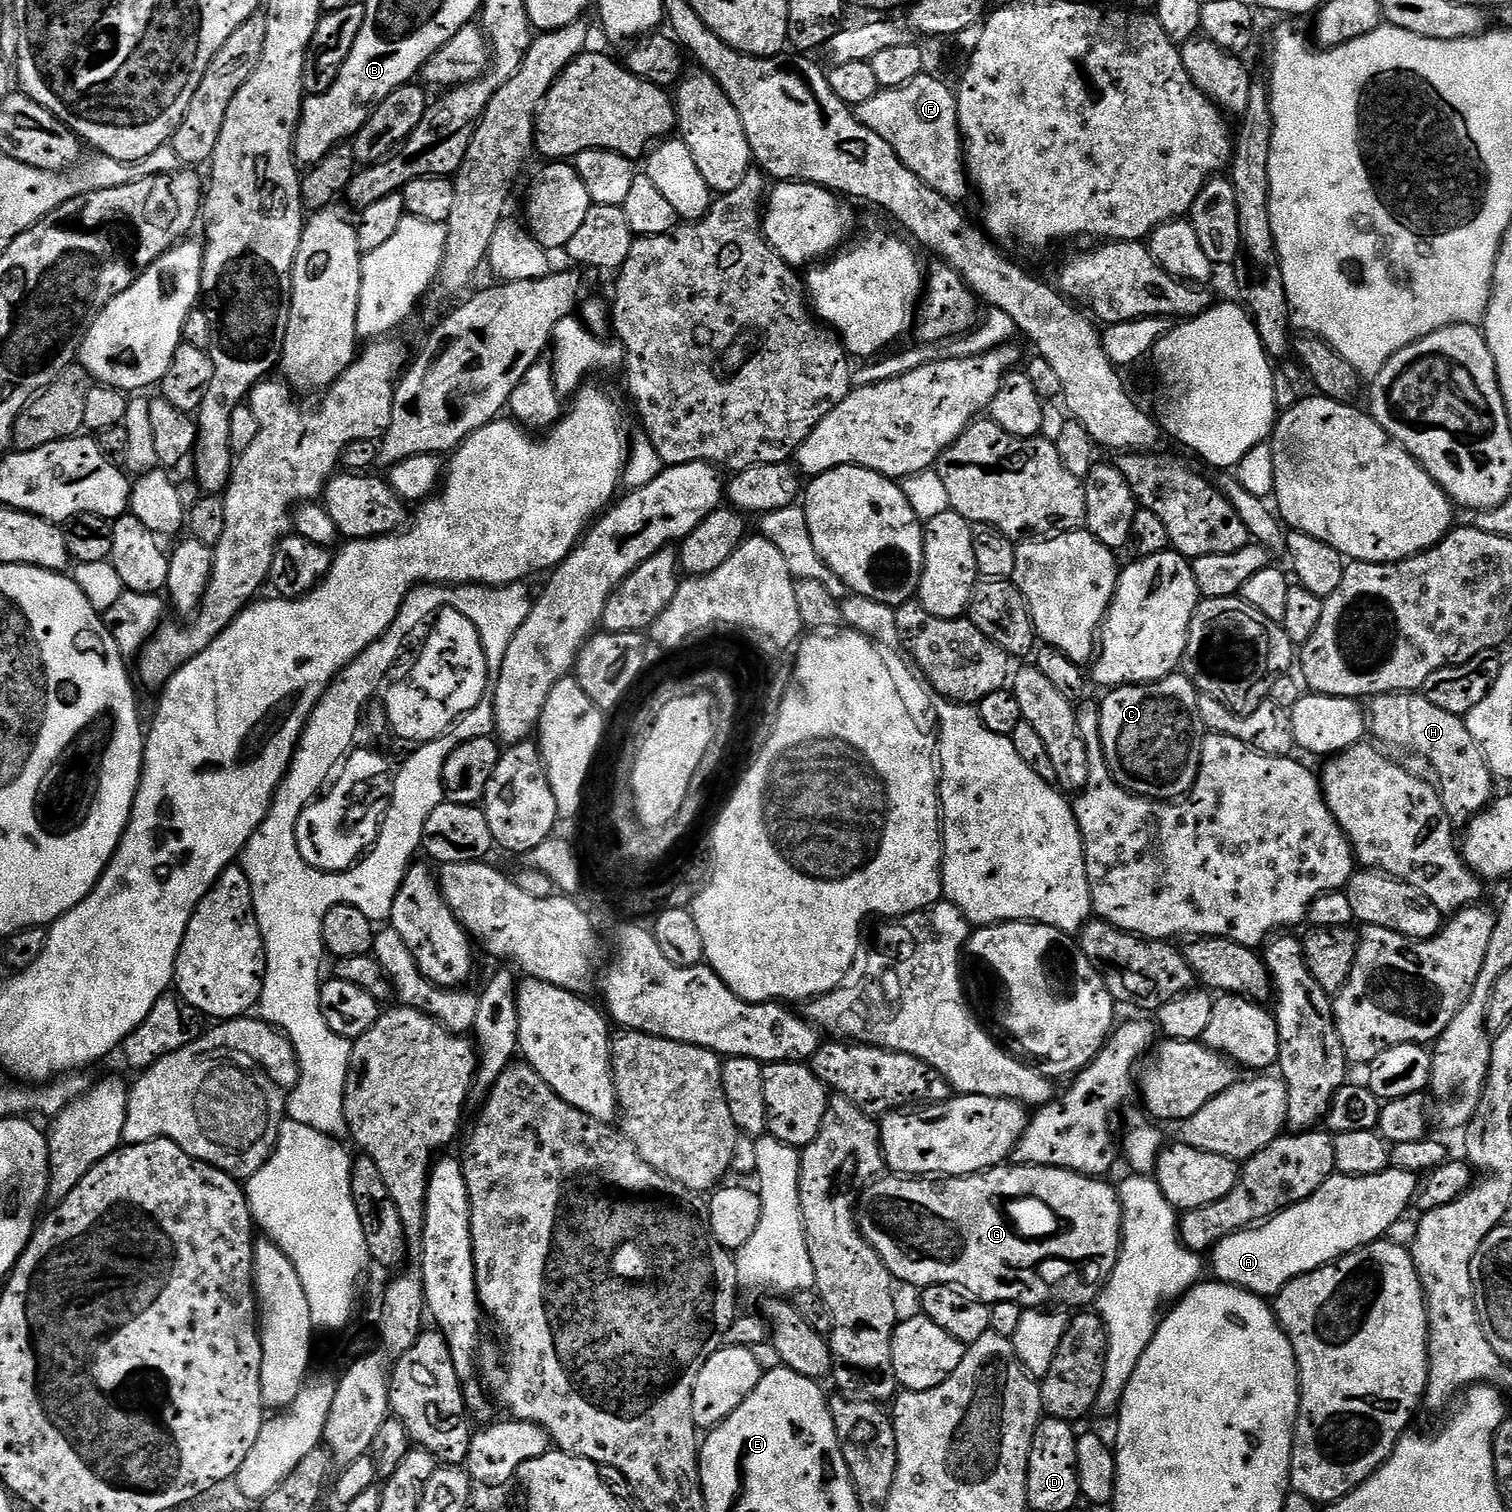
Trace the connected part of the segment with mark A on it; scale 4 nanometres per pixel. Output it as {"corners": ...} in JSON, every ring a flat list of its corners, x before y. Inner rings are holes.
{"corners":[[1391,1166,1369,1176,1333,1174,1325,1184,1318,1186,1318,1190,1314,1190,1314,1194,1310,1194,1310,1198,1282,1209,1277,1216,1270,1216,1251,1228,1243,1228,1241,1232,1222,1238,1222,1242,1218,1242,1215,1248,1211,1249,1210,1272,1216,1275,1213,1277,1219,1283,1245,1288,1255,1296,1274,1298,1294,1278,1332,1264,1354,1250,1365,1248,1367,1244,1387,1237,1390,1226,1405,1219,1407,1212,1404,1211,1413,1207,1417,1187,1417,1173,1403,1172]]}

